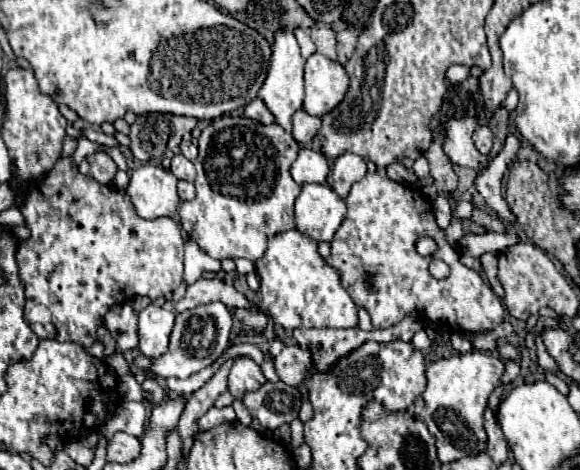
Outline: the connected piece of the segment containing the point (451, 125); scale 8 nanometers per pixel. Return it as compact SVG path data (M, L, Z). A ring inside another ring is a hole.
M448 117L442 125L444 131L444 153L454 165L460 167L480 167L486 165L486 157L476 149L472 141L472 133L478 125L478 117Z

